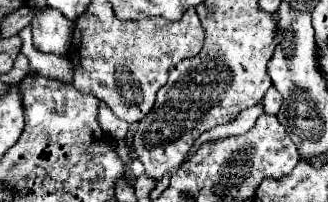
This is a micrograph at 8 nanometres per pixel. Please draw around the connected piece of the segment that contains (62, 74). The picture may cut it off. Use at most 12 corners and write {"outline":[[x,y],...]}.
{"outline":[[30,25],[20,31],[22,53],[30,73],[72,83],[72,65],[66,57],[40,53],[32,45]]}

